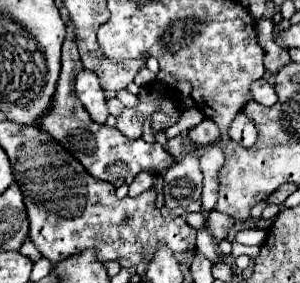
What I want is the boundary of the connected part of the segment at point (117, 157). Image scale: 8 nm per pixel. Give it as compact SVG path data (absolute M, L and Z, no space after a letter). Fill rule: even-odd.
M70 23L66 27L66 39L62 47L62 71L56 85L56 95L52 97L52 105L48 113L36 121L36 127L46 131L62 147L66 147L66 151L70 151L70 155L74 155L94 179L108 181L114 187L120 187L122 183L130 185L136 173L140 171L150 171L150 175L160 175L164 169L168 169L174 163L174 157L160 143L128 139L126 135L122 135L118 127L98 125L90 119L88 111L82 107L82 103L74 95L74 75L76 75L78 63L80 63L80 55L74 43L74 25Z

